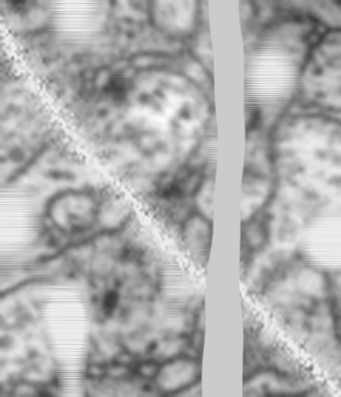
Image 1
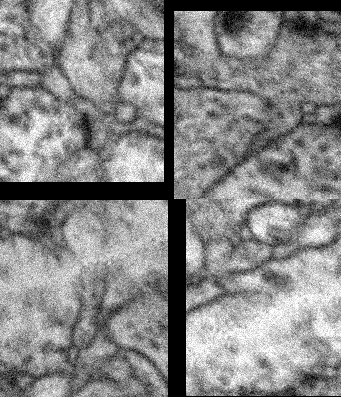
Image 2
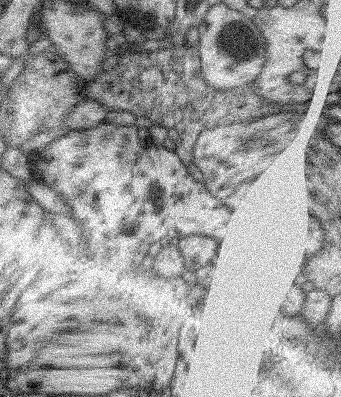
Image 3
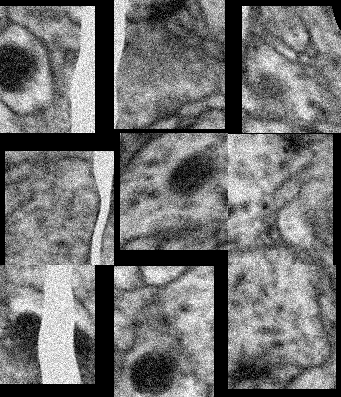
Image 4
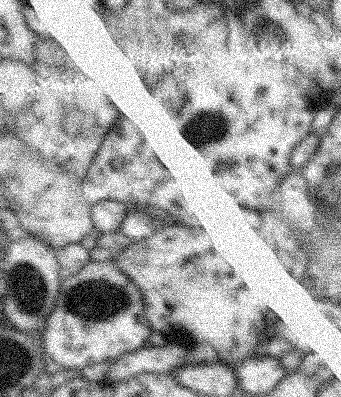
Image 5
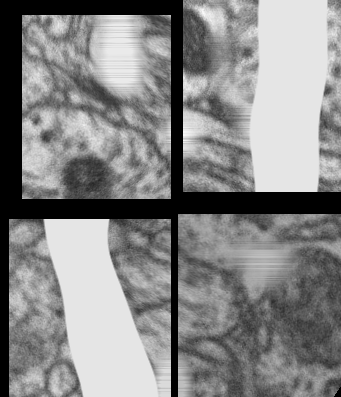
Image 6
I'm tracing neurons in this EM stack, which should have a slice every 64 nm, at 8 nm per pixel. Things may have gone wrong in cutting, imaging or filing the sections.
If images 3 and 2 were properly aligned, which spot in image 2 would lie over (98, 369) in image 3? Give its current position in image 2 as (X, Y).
(36, 350)

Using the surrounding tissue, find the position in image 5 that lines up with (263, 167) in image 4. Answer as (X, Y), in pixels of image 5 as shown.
(276, 124)

